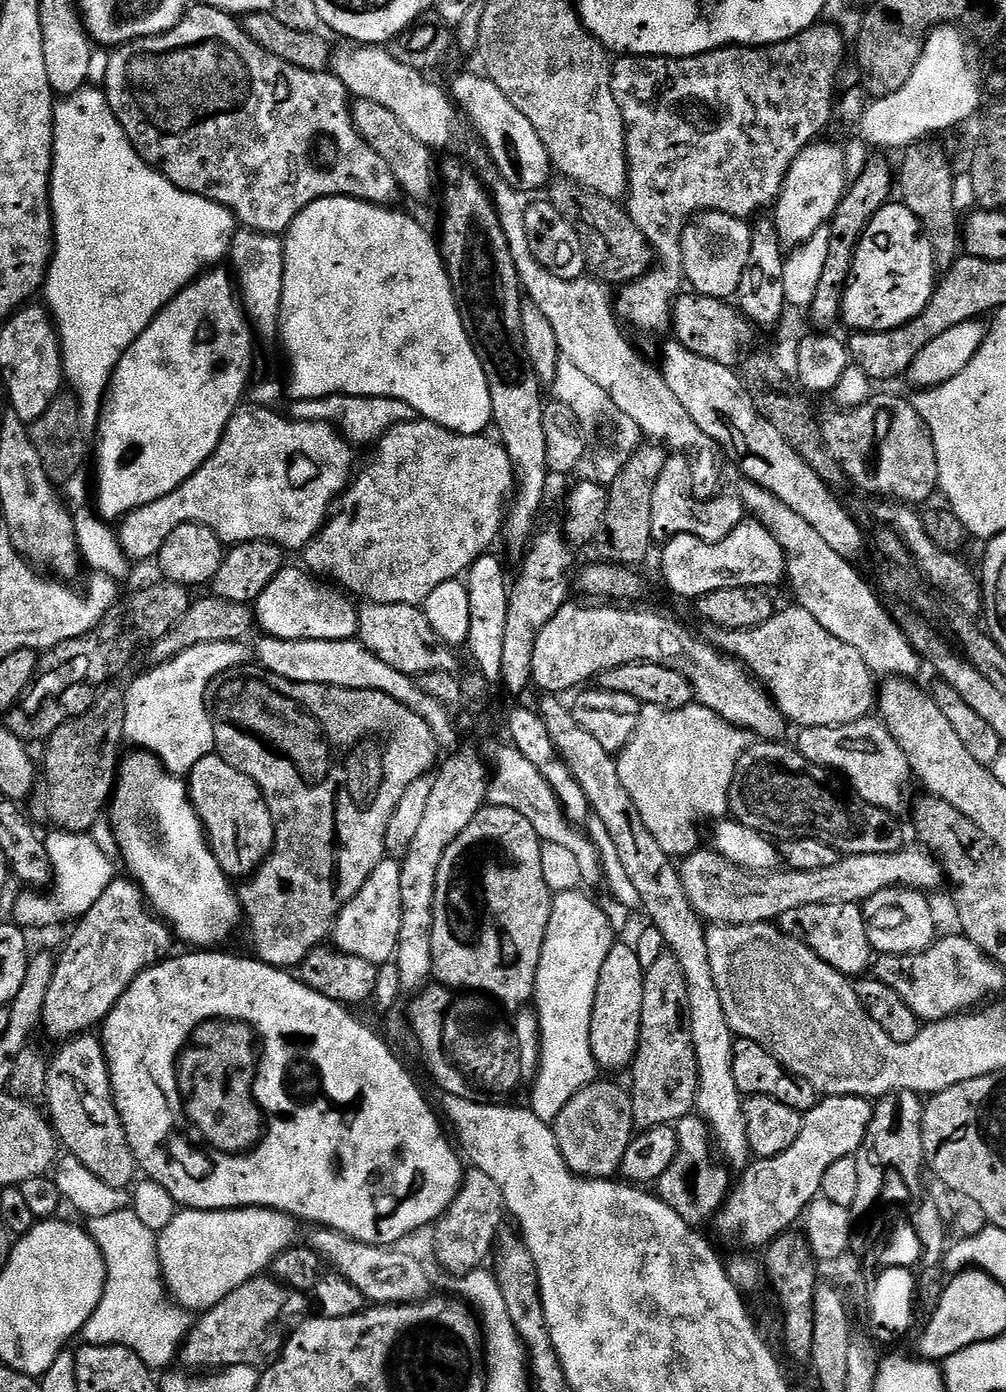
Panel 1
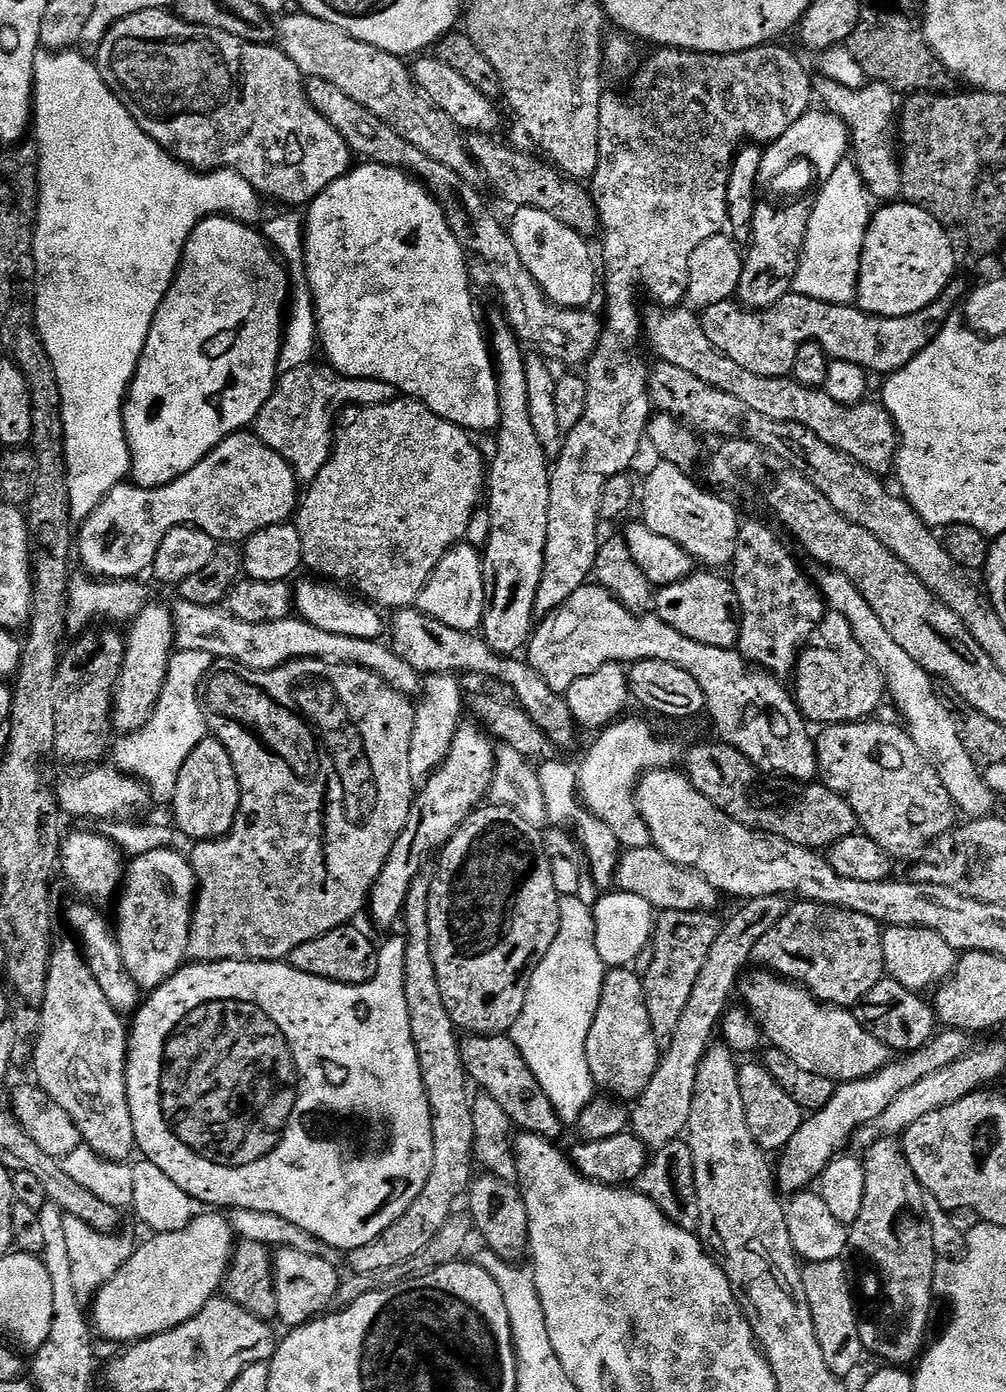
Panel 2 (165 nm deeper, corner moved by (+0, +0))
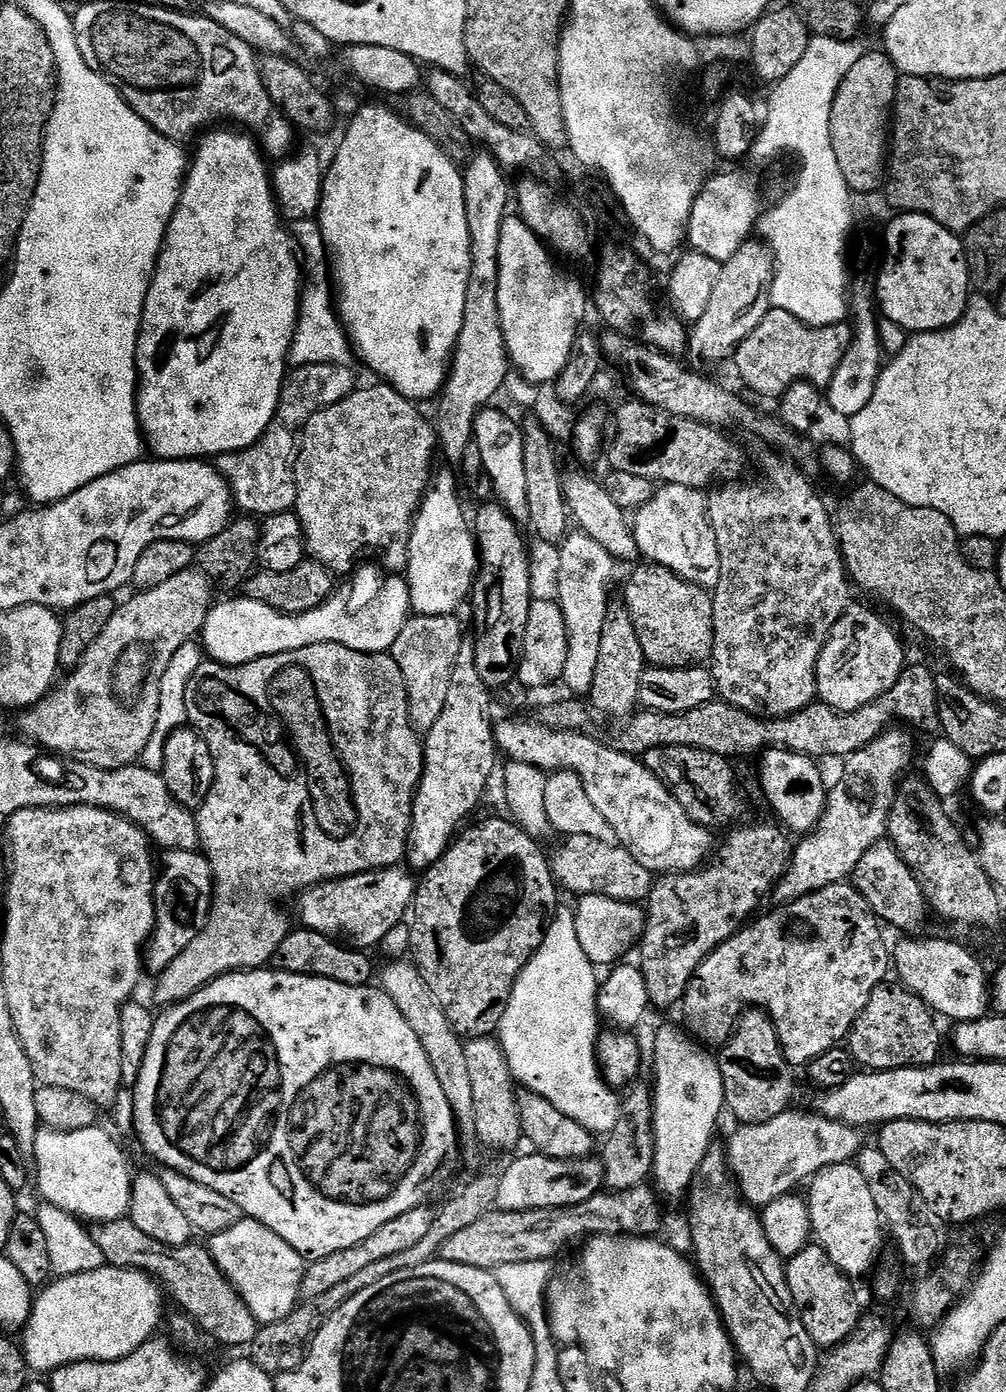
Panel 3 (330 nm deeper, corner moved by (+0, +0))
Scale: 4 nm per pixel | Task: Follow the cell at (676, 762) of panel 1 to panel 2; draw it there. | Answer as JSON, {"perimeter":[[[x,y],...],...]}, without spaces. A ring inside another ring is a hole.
{"perimeter":[[[628,719],[609,724],[589,746],[584,761],[578,764],[579,798],[585,808],[614,830],[625,849],[647,848],[652,844],[652,835],[636,805],[636,785],[646,772],[671,769],[681,752],[674,741],[656,736],[646,721]]]}

